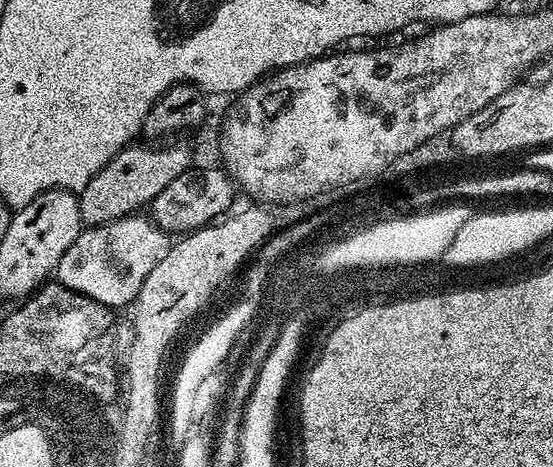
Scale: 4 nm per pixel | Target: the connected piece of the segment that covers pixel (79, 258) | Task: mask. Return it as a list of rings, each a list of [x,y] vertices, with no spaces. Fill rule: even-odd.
[[[144,214],[123,216],[109,224],[85,227],[70,250],[62,254],[54,276],[70,290],[120,310],[125,307],[123,304],[135,301],[146,278],[150,278],[150,270],[162,262],[169,247],[169,233],[163,232],[155,220]]]

